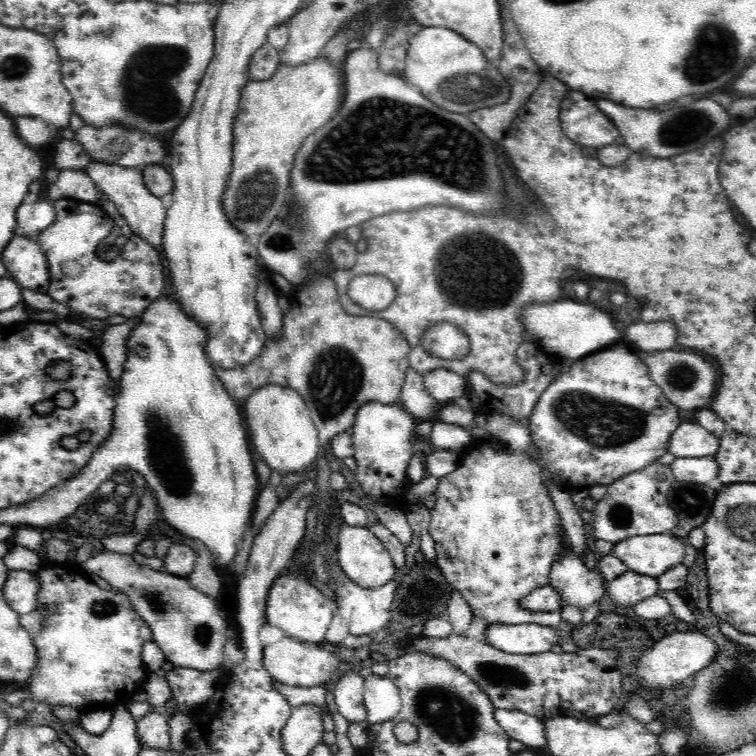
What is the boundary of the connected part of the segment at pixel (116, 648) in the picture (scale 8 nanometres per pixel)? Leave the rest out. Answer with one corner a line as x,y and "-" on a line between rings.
46,559
41,562
41,567
37,570
36,575
38,575
39,592
35,608
38,609
38,611
42,611
45,622
42,630
40,630
38,634
33,635
32,638
34,647
38,649
38,662
36,662
36,668
34,668
32,676
30,676
30,680
28,680
28,685
25,686
31,693
30,700
32,699
34,702
48,702
50,708
56,705
71,706
72,708
78,709
80,713
90,708
113,707
120,703
125,703
141,689
143,682
146,680
147,670
142,664
141,654
143,645
149,640
153,640
152,629
150,629
148,623
134,610
130,599
124,595
124,592
118,591
113,586
111,591
98,587
98,585
90,581
78,568
73,569
73,567
68,566
66,563

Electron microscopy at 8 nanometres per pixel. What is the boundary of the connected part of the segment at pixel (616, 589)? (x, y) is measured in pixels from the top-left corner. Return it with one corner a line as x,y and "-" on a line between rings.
630,570
614,580
605,581
605,588
607,602
614,603
619,608
634,607
641,600
659,594
657,577

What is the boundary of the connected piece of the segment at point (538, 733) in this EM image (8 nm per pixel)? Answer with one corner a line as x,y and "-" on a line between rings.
495,708
495,719
511,738
520,740
525,746
546,748
544,721
522,711

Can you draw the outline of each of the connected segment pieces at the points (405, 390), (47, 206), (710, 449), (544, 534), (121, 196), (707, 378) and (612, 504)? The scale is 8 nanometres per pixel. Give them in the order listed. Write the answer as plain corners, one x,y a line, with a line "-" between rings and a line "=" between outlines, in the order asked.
408,366
398,402
410,413
410,416
424,421
432,420
434,414
443,406
443,403
428,394
423,376
416,373
411,366
=
38,200
32,204
20,204
15,217
17,228
14,234
36,238
42,230
48,228
56,220
56,211
49,200
=
683,420
670,436
669,452
677,458
713,456
719,450
719,438
698,423
=
481,440
481,442
474,442
461,450
460,452
460,464
458,468
447,474
446,476
439,478
439,484
434,492
436,496
435,506
431,511
431,523
429,524
429,533
435,542
435,549
437,552
437,566
441,573
445,576
445,579
450,583
458,593
462,594
462,597
466,599
471,608
473,618
477,620
485,620
487,626
490,624
526,624
528,622
528,609
525,609
520,605
522,600
527,595
530,595
533,591
536,591
542,586
549,585
549,576
551,573
551,566
554,559
557,559
563,550
562,547
566,547
565,530
561,525
561,518
559,517
557,508
551,499
548,486
544,483
544,470
541,466
532,460
532,456
526,452
516,452
508,450
506,444
500,443
500,440
=
90,161
85,171
96,183
96,186
118,207
118,211
124,215
132,232
140,235
152,247
156,247
158,254
163,252
163,232
167,208
164,207
160,198
145,188
142,171
139,168
133,169
119,164
96,161
=
626,340
634,352
638,352
640,360
648,366
650,378
662,389
664,396
680,410
699,410
706,406
718,388
716,368
698,352
675,348
662,350
662,352
642,352
636,344
=
653,462
646,468
622,476
607,486
604,497
592,510
594,520
588,527
593,539
617,543
632,536
653,535
670,532
679,523
676,511
669,505
667,494
675,481
671,465

